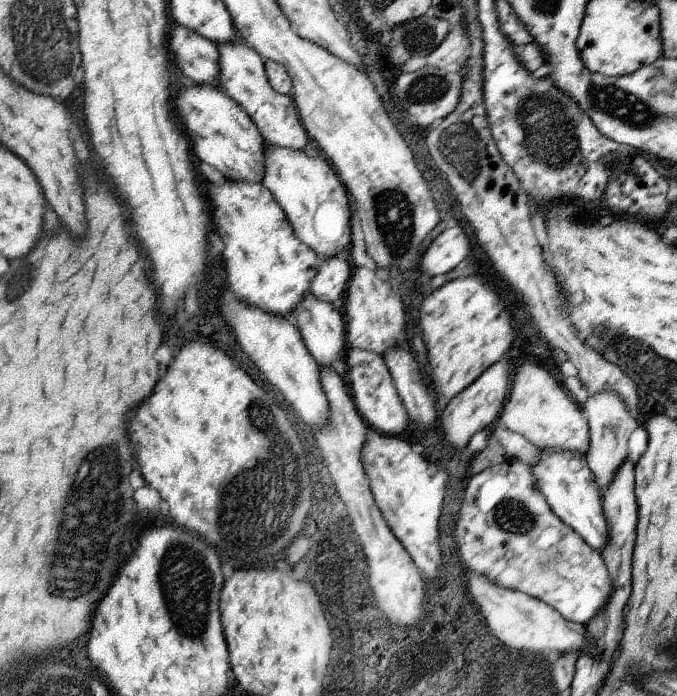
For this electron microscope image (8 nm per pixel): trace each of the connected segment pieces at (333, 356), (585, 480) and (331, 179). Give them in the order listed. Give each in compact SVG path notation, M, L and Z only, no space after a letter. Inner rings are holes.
M307 292L291 312L291 320L319 366L333 368L335 360L345 358L347 332L343 332L343 320L329 302L321 302Z
M539 450L537 462L531 466L537 488L547 498L555 516L571 526L593 550L601 554L607 544L607 520L603 516L603 492L595 484L595 476L587 466L585 454L569 450Z
M263 140L263 180L261 184L273 194L277 204L287 214L295 236L307 244L319 260L327 260L335 254L343 254L349 240L349 206L345 196L345 186L339 184L333 170L323 158L307 152L295 152L289 148L279 148L275 144L265 144Z

